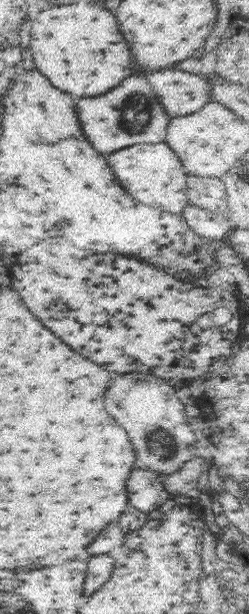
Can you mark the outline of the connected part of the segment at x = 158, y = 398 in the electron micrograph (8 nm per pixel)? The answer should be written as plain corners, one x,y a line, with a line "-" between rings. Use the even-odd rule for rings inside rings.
145,373
115,375
105,391
105,407
109,415
127,429
131,441
137,447
139,459
161,471
165,477
170,479
195,456
194,452
187,451
189,443
195,439
191,433
196,432
191,431
191,423
196,421
192,395
185,393
185,389
175,389
165,378
149,373
147,377
-
141,401
145,403
135,405

